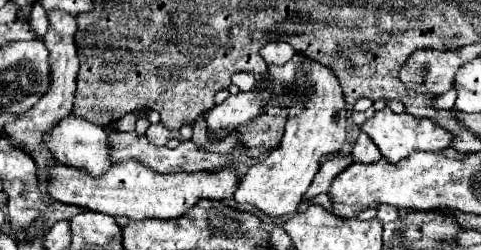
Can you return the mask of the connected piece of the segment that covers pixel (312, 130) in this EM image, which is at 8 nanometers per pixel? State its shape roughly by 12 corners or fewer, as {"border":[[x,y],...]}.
{"border":[[305,65],[281,145],[233,195],[271,217],[297,211],[325,155],[347,137],[331,69]]}

